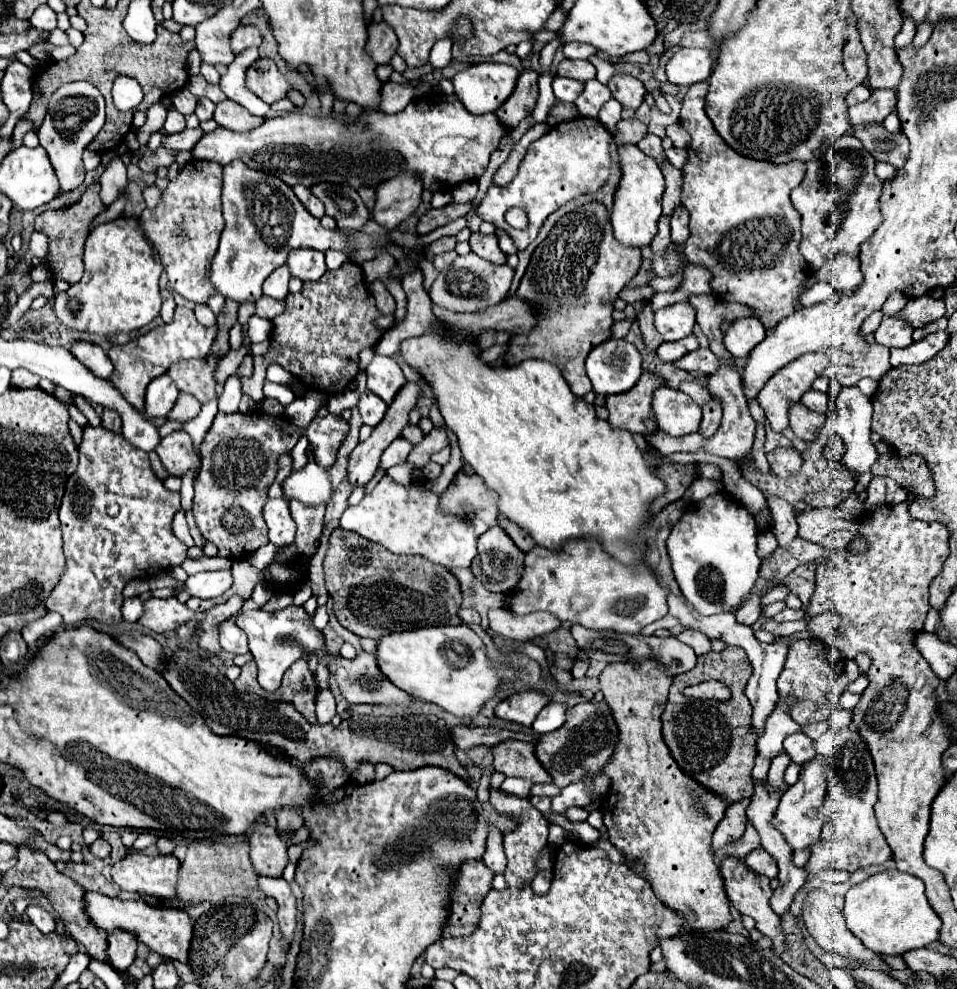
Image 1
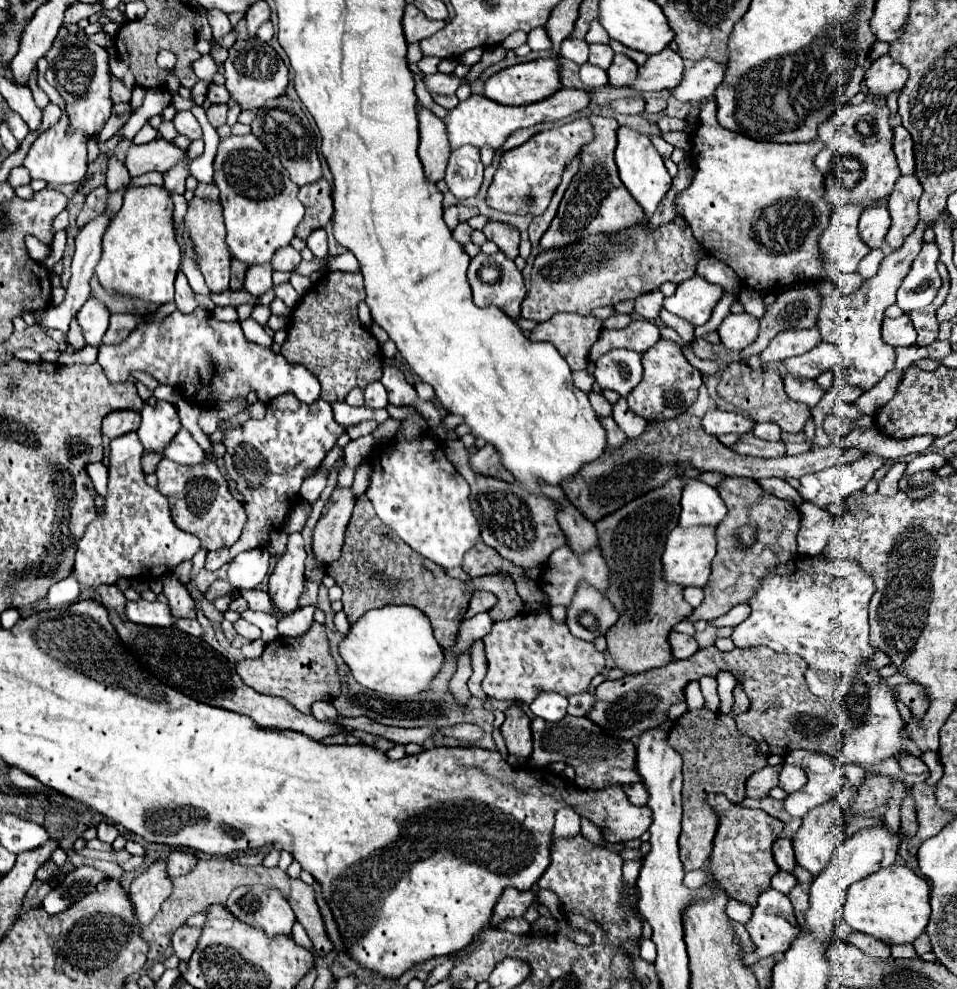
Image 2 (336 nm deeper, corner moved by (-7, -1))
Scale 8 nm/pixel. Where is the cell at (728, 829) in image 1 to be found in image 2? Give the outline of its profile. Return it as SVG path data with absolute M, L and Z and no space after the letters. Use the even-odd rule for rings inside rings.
M768 765L768 767L760 769L758 773L754 773L754 775L748 779L748 785L746 785L746 797L754 797L754 799L766 797L768 791L778 785L780 767L782 767L782 765L776 765L776 767L770 767L770 765Z

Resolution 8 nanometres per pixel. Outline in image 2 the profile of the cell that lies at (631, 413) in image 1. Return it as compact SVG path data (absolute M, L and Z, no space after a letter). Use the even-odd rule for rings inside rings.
M660 339L656 347L650 347L648 351L642 353L642 365L644 377L628 395L628 407L636 415L644 417L646 421L672 419L684 413L696 401L698 389L702 385L702 373L686 361L682 349L674 341Z

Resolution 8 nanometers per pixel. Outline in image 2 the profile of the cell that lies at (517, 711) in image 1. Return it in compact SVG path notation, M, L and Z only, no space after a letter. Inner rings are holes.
M522 611L520 615L508 619L508 621L498 621L492 625L492 631L484 637L486 643L486 659L488 659L488 673L482 681L482 689L492 697L492 699L502 699L508 703L524 703L530 705L532 699L540 691L554 691L564 697L574 695L574 693L584 693L596 673L602 673L606 659L604 653L596 651L594 643L580 641L576 639L570 631L566 621L554 621L548 611Z

